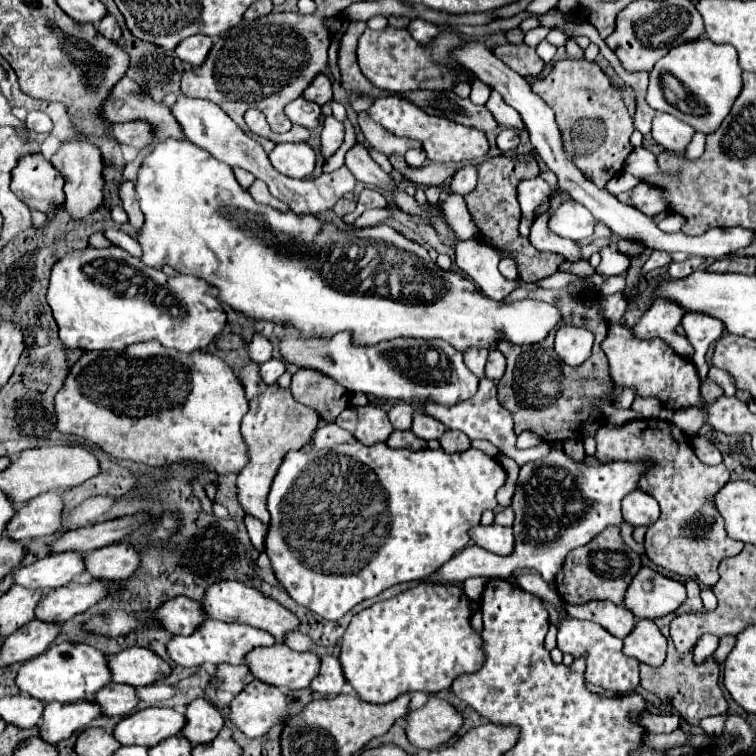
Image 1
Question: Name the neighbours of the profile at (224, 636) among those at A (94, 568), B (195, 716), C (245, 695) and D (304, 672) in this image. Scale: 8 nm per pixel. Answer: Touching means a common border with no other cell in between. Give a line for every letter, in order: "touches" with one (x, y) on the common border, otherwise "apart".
A: apart
B: apart
C: apart
D: touches (257, 647)

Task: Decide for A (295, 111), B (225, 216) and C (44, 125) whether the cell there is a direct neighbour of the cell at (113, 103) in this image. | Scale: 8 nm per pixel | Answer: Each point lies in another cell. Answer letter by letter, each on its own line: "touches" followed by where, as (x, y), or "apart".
A: apart
B: touches (152, 149)
C: apart

